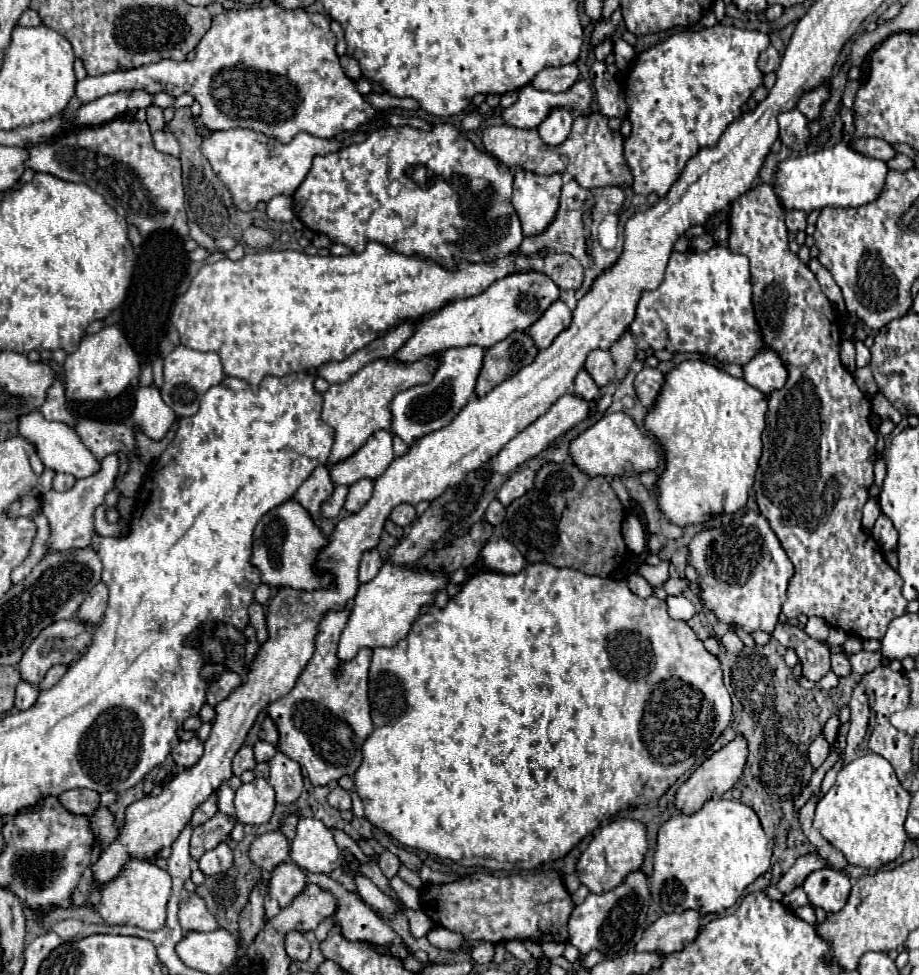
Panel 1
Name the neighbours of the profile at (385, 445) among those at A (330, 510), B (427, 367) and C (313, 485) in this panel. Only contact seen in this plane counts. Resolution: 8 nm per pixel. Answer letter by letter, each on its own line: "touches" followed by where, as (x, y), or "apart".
A: touches (342, 484)
B: touches (360, 446)
C: touches (330, 476)

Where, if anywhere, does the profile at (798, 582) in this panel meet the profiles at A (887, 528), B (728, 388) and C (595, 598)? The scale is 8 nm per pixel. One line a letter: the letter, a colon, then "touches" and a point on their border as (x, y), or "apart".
A: touches (877, 543)
B: touches (762, 444)
C: apart

